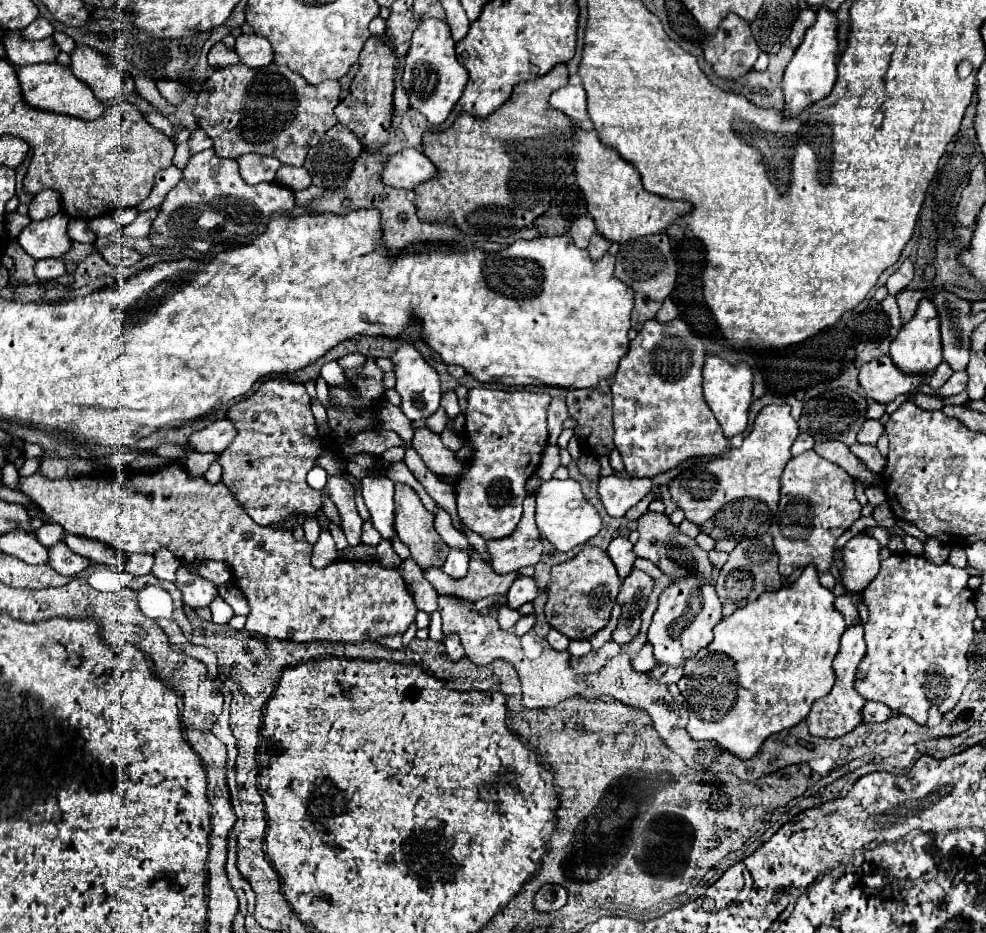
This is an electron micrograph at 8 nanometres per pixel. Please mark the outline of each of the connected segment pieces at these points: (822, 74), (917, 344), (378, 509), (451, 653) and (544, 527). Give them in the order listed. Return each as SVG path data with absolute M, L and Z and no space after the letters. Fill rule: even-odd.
M820 8L816 12L816 24L806 32L794 58L786 66L786 72L782 78L784 116L786 118L796 118L798 114L808 110L818 100L824 100L832 92L832 86L836 82L836 52L838 52L836 26L838 26L836 14L826 8Z
M930 296L922 298L918 304L916 314L912 316L910 322L906 322L902 326L902 330L898 332L898 336L894 338L894 342L890 344L890 358L894 360L894 364L908 372L908 374L932 374L934 368L938 368L938 364L942 362L942 340L940 340L940 314L932 302Z
M370 474L362 480L362 498L370 512L374 528L382 534L382 538L392 538L396 532L392 530L394 522L394 482L386 476Z
M450 634L446 636L444 640L444 646L446 646L446 652L448 652L448 658L450 662L458 662L460 658L464 658L464 648L460 644L460 638L456 634Z
M552 478L552 480L544 482L536 492L536 526L538 526L540 534L556 550L568 552L568 550L576 548L578 544L584 544L590 538L594 538L602 528L602 520L600 520L596 508L584 498L578 482L574 482L572 478L566 478L566 480Z

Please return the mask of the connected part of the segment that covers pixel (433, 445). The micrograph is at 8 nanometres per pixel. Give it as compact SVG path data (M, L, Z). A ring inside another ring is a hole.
M416 428L412 438L412 448L422 456L426 468L438 476L454 476L462 470L456 454L450 452L442 442L440 436L430 432L428 428Z

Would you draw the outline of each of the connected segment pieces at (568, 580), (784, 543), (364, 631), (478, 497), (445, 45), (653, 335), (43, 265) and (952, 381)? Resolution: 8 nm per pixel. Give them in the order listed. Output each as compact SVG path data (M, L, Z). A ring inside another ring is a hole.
M584 548L572 560L552 566L544 616L552 628L570 640L590 640L608 624L620 584L620 576L606 552L600 548Z
M814 450L792 458L780 478L778 514L770 526L774 548L780 556L780 574L790 576L794 570L804 568L806 562L816 564L820 572L828 572L836 540L860 518L860 512L854 478L844 468L818 456Z
M168 464L156 472L128 470L124 474L114 472L110 476L86 476L72 480L48 480L34 474L20 478L18 490L38 504L46 516L60 524L66 532L100 540L126 554L154 554L160 546L164 546L178 560L188 564L196 564L196 560L224 562L232 574L230 584L238 588L248 602L250 614L244 626L248 632L294 642L378 642L378 638L406 632L416 616L416 604L396 568L384 568L376 560L334 560L324 568L314 568L310 564L314 544L306 538L296 540L294 530L288 528L260 528L252 522L224 482L210 484L204 476L192 478L182 464Z
M474 388L468 390L466 398L466 426L464 434L468 444L472 446L472 456L468 460L468 470L456 482L456 502L458 502L458 516L460 522L470 528L472 532L480 534L484 540L504 538L510 536L516 524L522 518L522 502L526 498L526 482L538 470L540 456L548 444L548 430L546 430L546 410L552 398L546 392L524 392L524 390L488 390L488 388Z
M428 18L412 34L410 50L406 54L406 64L402 72L404 92L410 100L410 108L416 108L416 112L424 114L432 126L438 126L448 118L468 84L468 72L456 60L454 46L456 42L452 40L448 24L444 20Z
M648 320L644 328L630 342L630 352L620 360L614 374L612 394L614 394L614 446L620 452L626 472L636 478L652 478L666 472L686 458L692 456L718 456L726 452L728 438L720 432L712 410L702 396L702 366L706 348L704 342L688 332L688 324L674 320L668 326Z
M46 258L46 260L38 260L34 264L34 276L38 280L52 280L52 278L60 278L64 274L66 274L66 266L58 258Z
M966 370L954 372L947 383L940 389L932 389L928 384L922 384L918 392L932 396L952 396L961 393L966 389L968 374Z

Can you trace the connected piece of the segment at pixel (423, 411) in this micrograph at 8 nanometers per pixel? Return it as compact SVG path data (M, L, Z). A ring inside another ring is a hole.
M412 342L398 346L396 352L390 356L390 360L394 364L394 374L396 374L396 392L402 398L402 404L400 404L402 412L410 420L426 420L428 416L432 416L438 410L440 398L442 398L438 372L422 358L422 354L416 350Z

